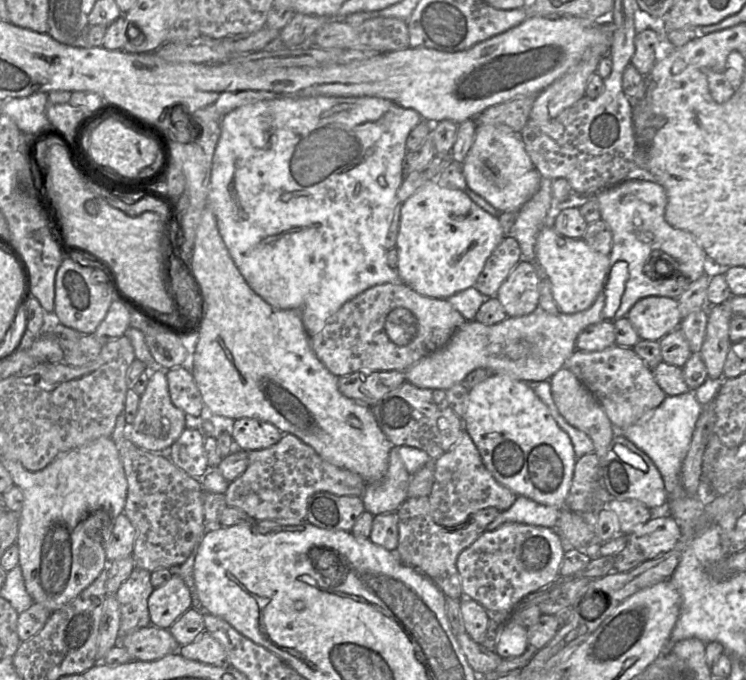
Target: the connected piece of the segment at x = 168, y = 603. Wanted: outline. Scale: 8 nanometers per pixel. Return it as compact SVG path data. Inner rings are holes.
M176 574L162 586L154 588L148 598L151 625L162 629L169 629L191 607L190 591Z

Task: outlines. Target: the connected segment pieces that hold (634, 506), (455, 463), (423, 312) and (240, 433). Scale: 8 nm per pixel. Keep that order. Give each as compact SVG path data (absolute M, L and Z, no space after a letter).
M610 499L607 507L618 518L621 534L629 534L653 517L653 511L636 500Z
M463 431L459 441L449 451L432 460L434 482L428 496L433 521L443 527L464 524L478 511L494 507L499 512L512 506L517 495L499 484L485 467L480 453L470 435Z
M402 281L375 285L347 301L325 323L320 332L311 337L311 346L318 359L335 376L360 370L406 371L426 355L445 346L466 319L447 299L421 295Z
M243 417L234 420L232 436L238 448L251 451L273 446L282 438L282 431L270 422Z

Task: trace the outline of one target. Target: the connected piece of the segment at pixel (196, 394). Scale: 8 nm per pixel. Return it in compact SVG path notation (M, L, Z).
M173 367L166 370L166 376L170 398L176 407L194 417L206 414L201 393L188 367Z

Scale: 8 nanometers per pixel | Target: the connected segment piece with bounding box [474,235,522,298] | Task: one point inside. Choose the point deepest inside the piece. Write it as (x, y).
(507, 254)

